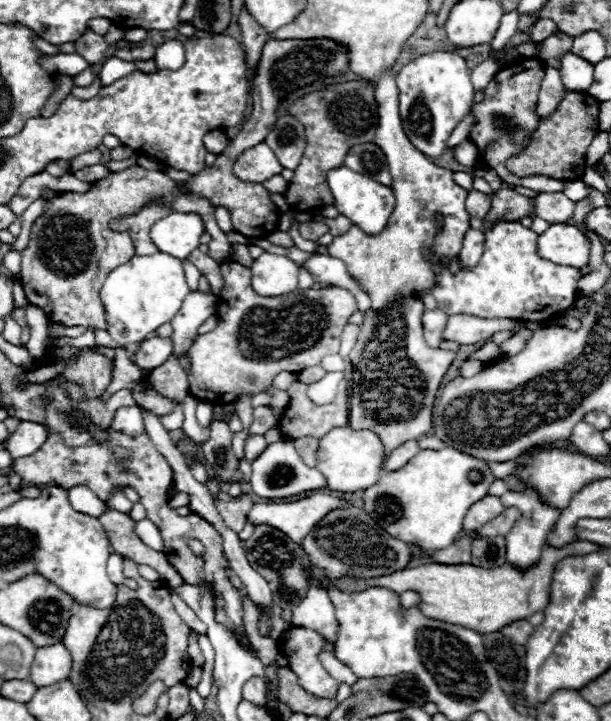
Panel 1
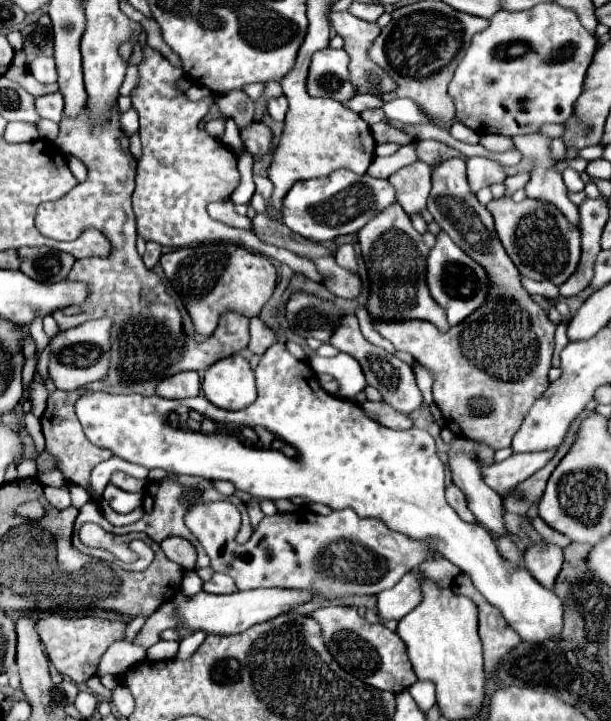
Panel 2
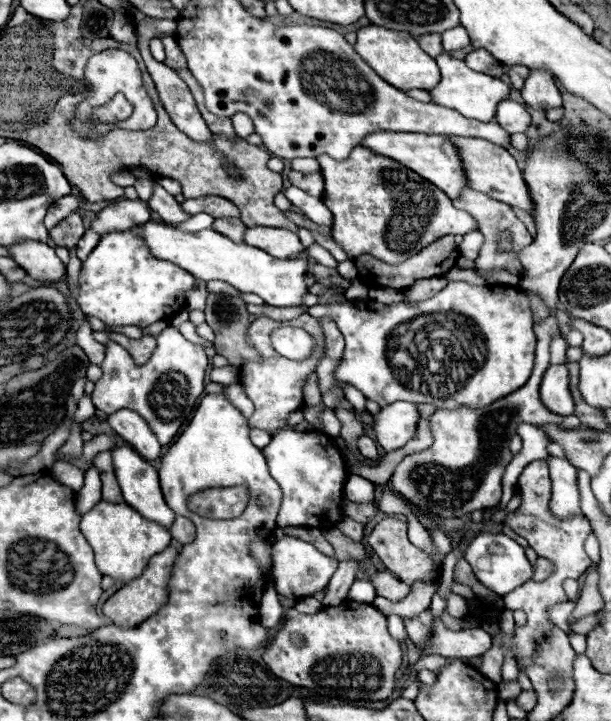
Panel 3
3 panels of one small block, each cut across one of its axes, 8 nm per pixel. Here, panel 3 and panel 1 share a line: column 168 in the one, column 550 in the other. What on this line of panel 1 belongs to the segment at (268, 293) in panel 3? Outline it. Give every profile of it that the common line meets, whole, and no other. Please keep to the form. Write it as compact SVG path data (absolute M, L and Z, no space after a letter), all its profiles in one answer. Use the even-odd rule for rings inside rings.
M552 224L538 236L538 256L560 266L582 268L588 264L590 242L572 224Z

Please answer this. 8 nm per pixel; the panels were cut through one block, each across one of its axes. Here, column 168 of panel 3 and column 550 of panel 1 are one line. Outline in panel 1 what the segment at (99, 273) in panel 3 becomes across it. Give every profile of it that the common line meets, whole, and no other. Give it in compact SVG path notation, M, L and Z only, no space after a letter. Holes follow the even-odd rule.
M520 222L494 224L486 232L484 254L474 270L460 270L452 276L440 268L438 258L432 260L432 268L438 280L430 294L444 314L476 314L480 318L518 318L532 322L552 320L572 308L578 296L578 280L582 278L578 268L558 266L538 258L538 234Z

